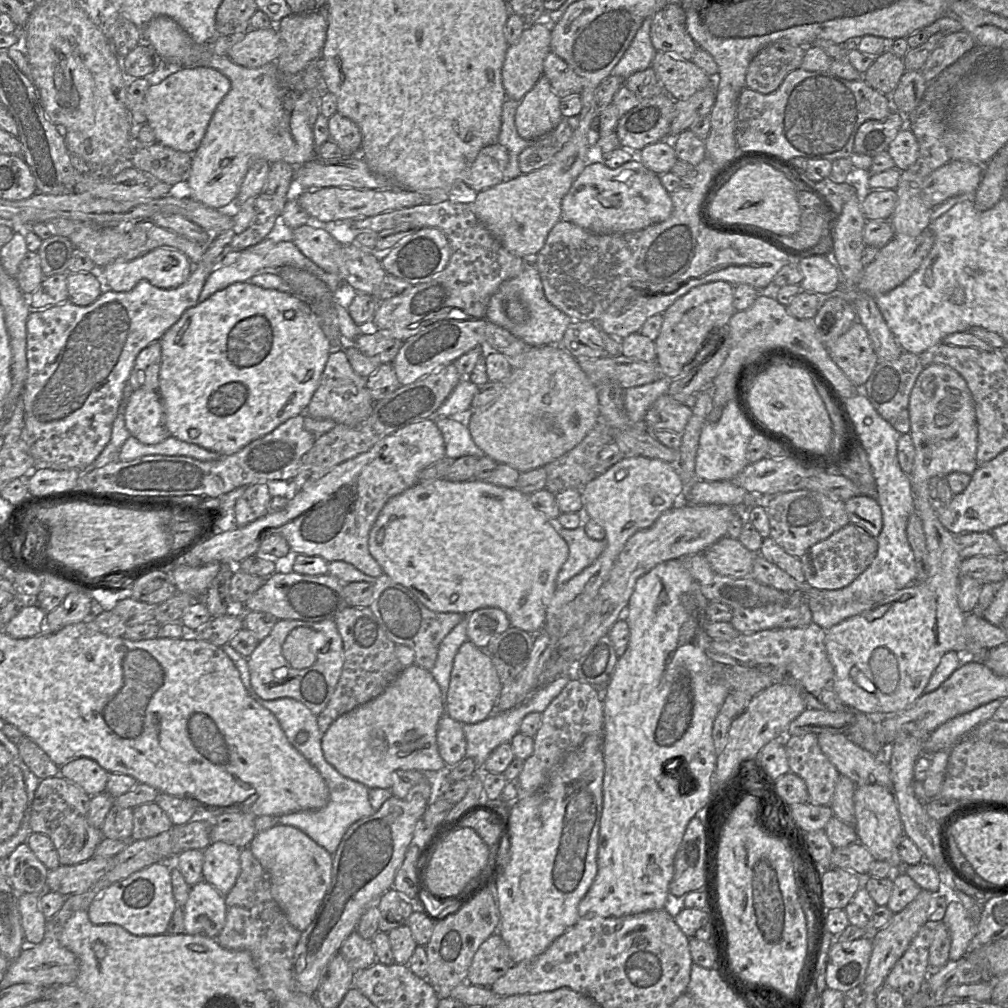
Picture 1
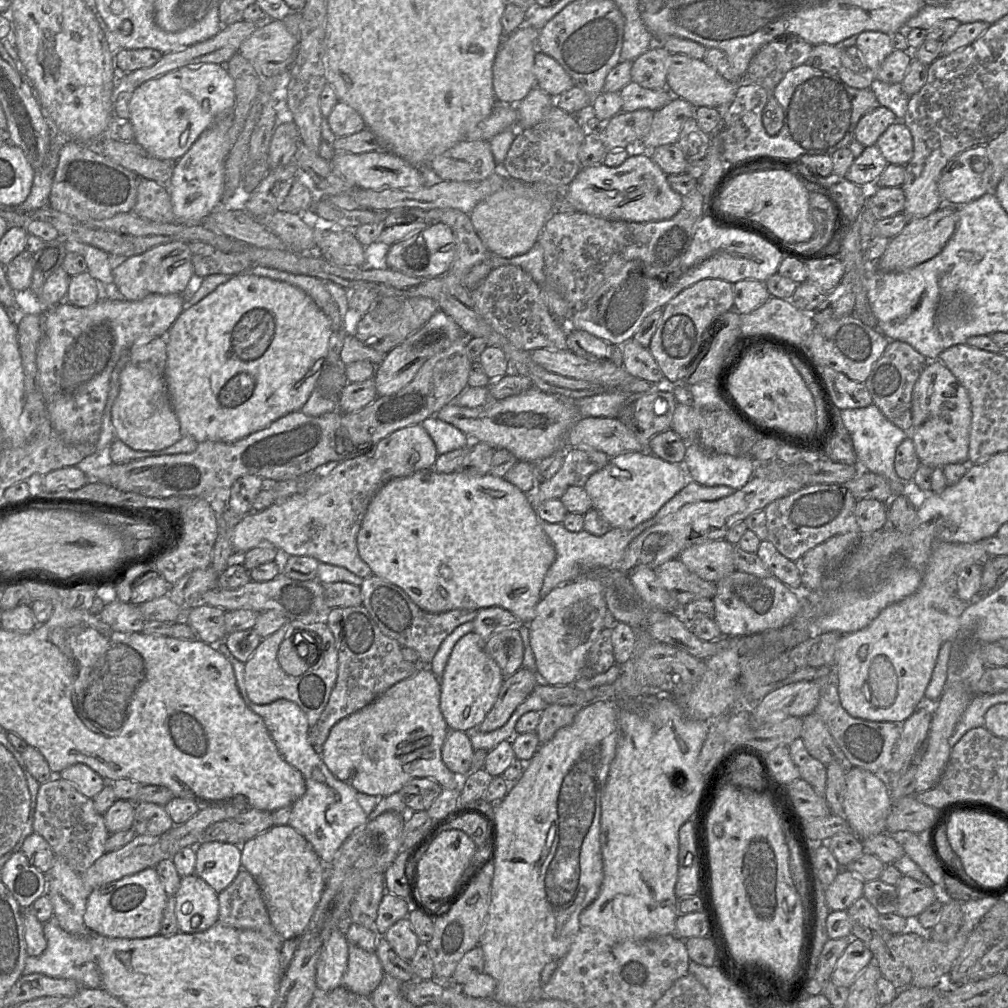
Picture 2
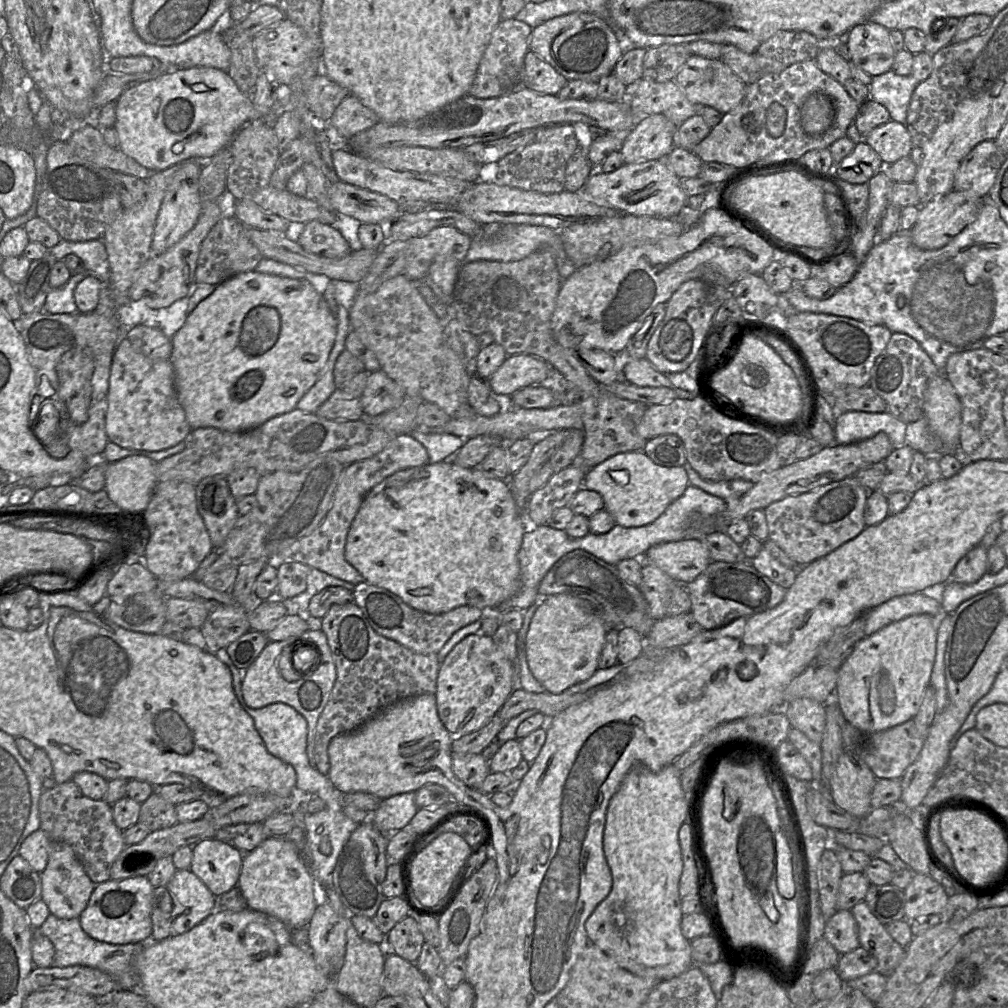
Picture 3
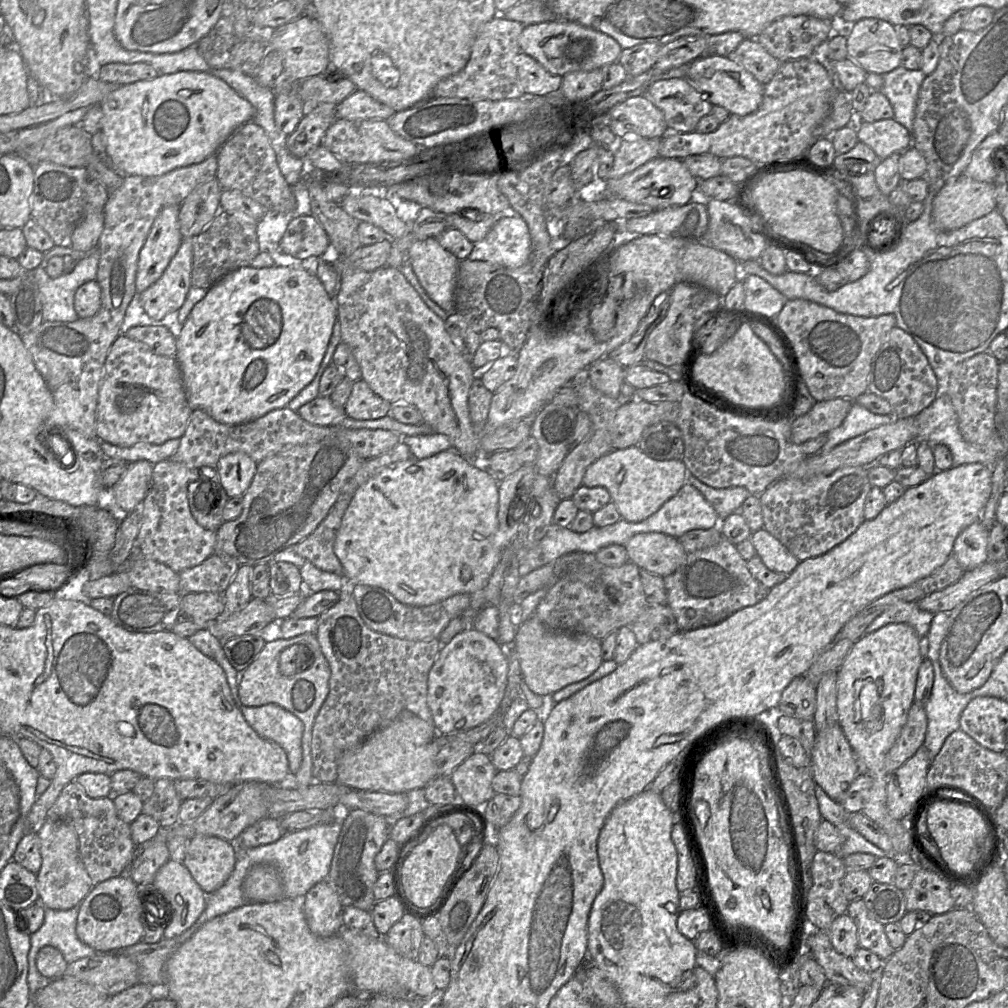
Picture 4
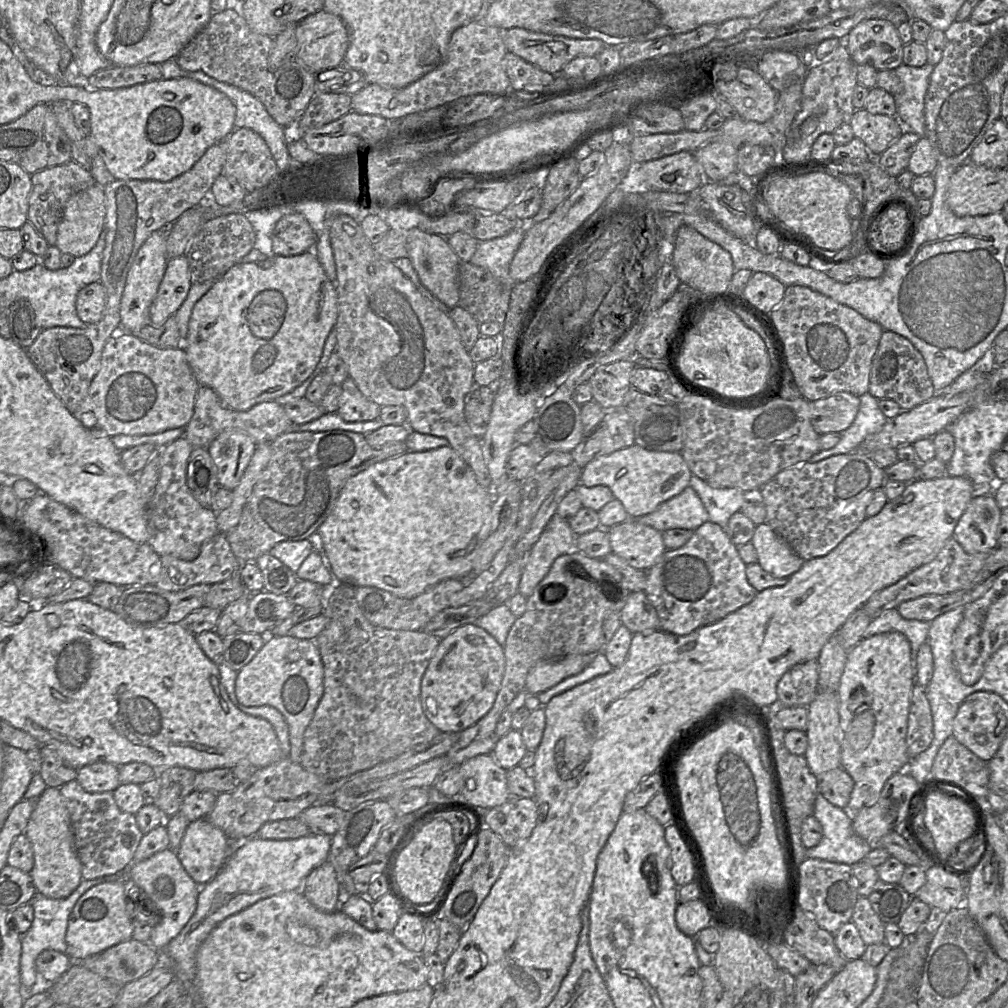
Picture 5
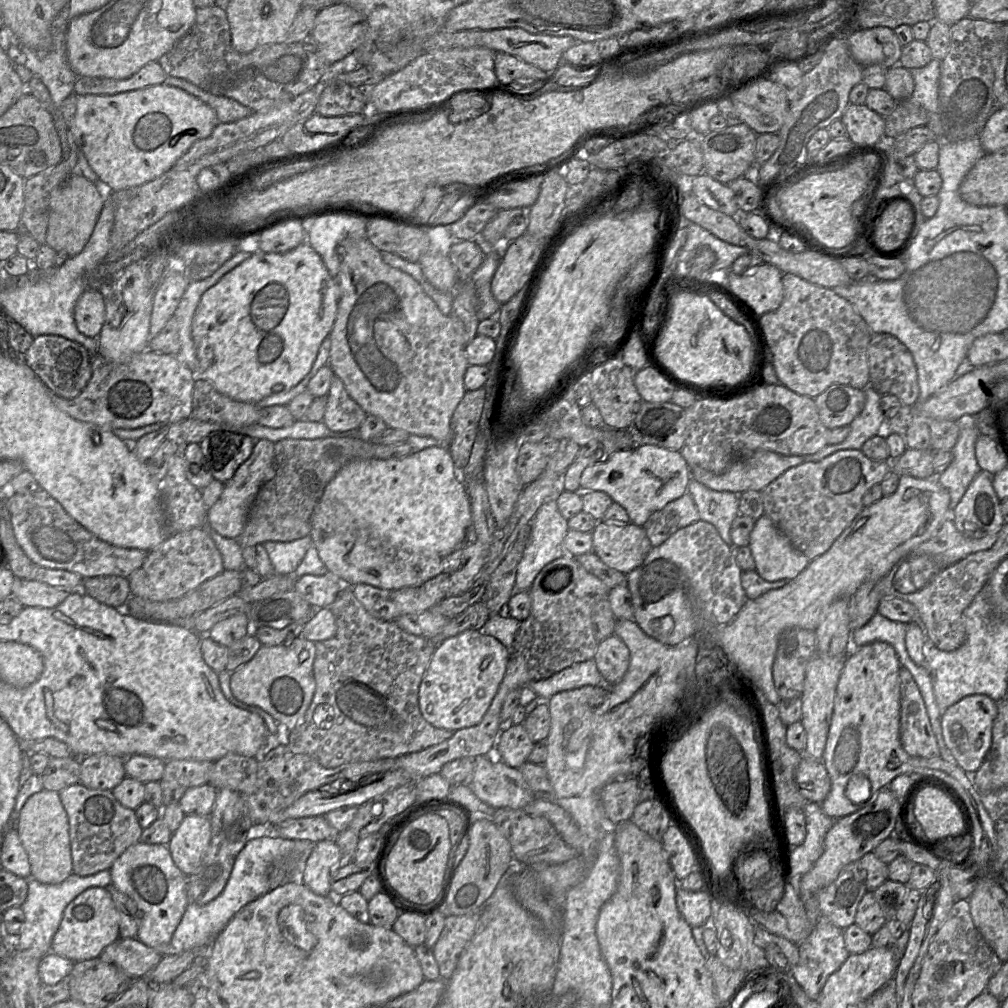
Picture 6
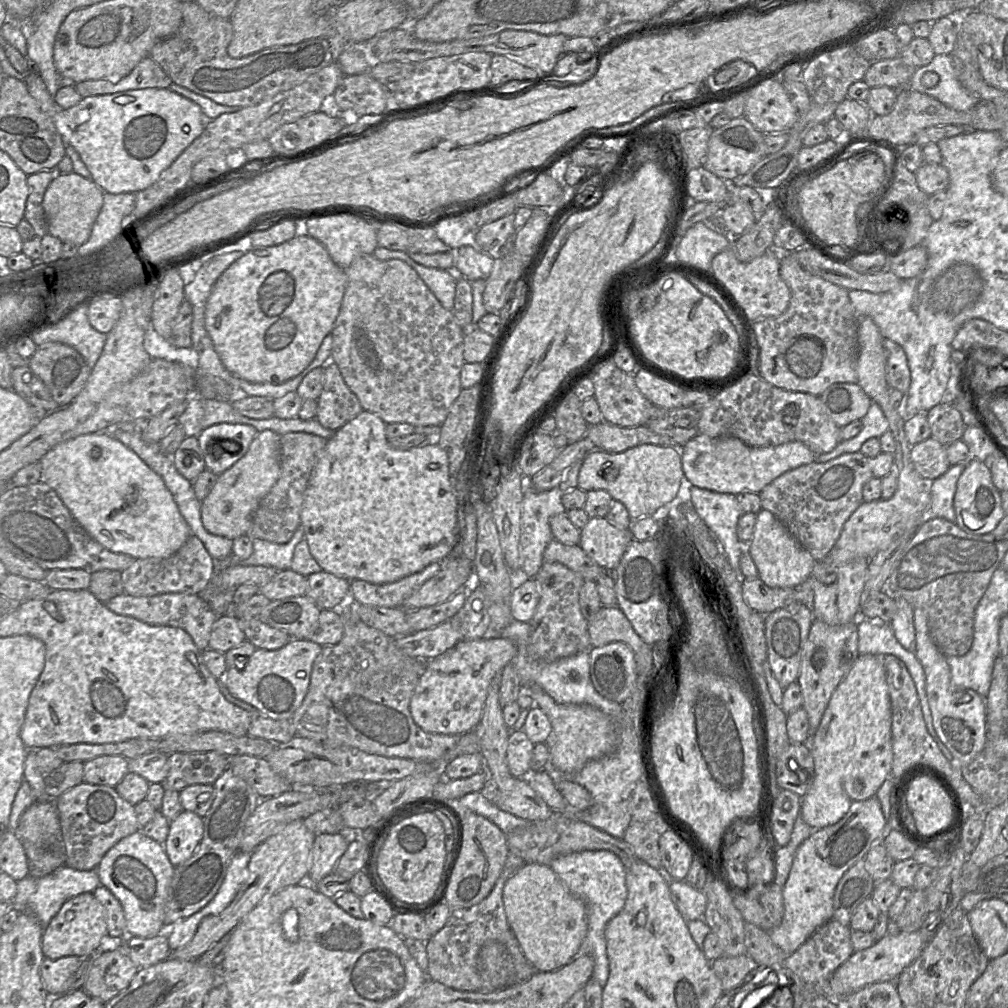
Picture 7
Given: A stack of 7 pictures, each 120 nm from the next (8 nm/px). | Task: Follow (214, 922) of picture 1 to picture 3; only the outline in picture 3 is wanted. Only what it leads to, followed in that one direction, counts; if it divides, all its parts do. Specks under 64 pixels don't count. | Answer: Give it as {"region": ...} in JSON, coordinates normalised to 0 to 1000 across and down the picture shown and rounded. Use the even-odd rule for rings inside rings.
{"region":[[[176,863],[166,878],[172,892],[171,928],[188,924],[215,903],[215,890],[188,863]]]}

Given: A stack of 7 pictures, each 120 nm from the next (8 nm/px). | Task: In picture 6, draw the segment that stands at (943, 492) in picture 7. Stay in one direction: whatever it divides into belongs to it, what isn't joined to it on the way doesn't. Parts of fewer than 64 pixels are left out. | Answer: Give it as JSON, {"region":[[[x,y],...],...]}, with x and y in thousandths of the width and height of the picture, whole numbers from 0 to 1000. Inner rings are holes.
{"region":[[[956,412],[949,418],[952,422],[950,437],[944,445],[944,458],[929,472],[930,477],[942,490],[942,505],[945,507],[967,472],[973,467],[968,452],[967,439],[973,432],[965,412]]]}

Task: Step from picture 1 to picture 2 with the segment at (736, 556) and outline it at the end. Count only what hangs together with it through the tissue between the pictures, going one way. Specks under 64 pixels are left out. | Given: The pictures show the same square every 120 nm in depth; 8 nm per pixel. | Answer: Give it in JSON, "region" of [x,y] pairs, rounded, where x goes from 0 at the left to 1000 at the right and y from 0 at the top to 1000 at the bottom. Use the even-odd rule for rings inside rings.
{"region":[[[720,535],[702,537],[679,545],[673,555],[694,573],[711,578],[730,565],[728,542]]]}

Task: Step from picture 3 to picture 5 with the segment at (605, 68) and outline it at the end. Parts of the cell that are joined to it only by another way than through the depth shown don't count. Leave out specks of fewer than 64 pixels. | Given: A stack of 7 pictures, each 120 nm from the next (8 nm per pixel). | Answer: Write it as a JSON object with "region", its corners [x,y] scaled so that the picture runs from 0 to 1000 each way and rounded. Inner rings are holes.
{"region":[[[508,27],[498,30],[498,37],[504,51],[514,55],[521,61],[539,70],[555,73],[559,66],[570,57],[592,56],[602,44],[596,39],[566,38],[559,35],[548,35],[523,30],[518,27]]]}

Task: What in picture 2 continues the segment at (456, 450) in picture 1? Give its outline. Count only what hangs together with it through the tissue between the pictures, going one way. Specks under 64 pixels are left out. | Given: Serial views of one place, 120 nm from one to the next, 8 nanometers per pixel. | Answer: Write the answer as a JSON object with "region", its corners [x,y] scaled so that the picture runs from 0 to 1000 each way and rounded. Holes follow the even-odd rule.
{"region":[[[433,413],[422,416],[418,419],[418,422],[431,438],[435,451],[463,443],[467,440],[468,437],[457,427],[435,416]]]}

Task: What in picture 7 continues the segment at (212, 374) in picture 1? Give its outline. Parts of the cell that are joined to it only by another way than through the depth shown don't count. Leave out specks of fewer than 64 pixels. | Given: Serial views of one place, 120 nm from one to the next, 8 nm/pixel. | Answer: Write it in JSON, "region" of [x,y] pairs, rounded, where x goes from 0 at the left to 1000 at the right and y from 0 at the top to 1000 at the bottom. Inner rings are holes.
{"region":[[[303,230],[280,242],[268,245],[253,245],[231,260],[212,282],[203,305],[203,324],[223,365],[233,374],[250,380],[282,380],[303,367],[312,356],[321,334],[328,331],[337,309],[343,288],[344,273],[342,267],[335,264],[327,255],[323,246]]]}

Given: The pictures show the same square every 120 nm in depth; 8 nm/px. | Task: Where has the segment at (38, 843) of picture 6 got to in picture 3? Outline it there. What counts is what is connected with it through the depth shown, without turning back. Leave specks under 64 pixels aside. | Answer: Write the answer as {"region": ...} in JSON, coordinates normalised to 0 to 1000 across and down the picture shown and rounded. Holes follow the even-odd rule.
{"region":[[[51,834],[48,856],[40,869],[42,875],[41,890],[48,899],[50,907],[60,912],[78,911],[86,900],[95,877],[86,868],[72,842],[67,837]]]}

